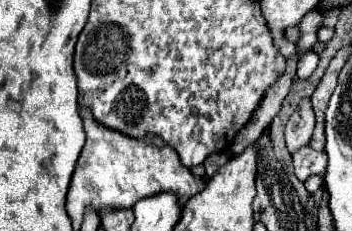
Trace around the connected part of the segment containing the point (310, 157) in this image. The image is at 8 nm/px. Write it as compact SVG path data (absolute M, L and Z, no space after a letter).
M303 146L297 152L293 152L293 166L295 166L295 176L305 182L313 174L323 174L327 166L327 154L317 152L311 146Z

